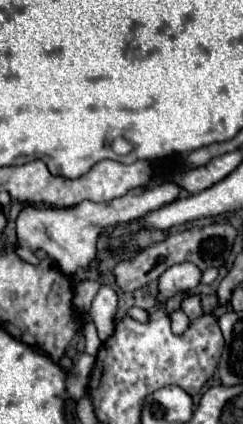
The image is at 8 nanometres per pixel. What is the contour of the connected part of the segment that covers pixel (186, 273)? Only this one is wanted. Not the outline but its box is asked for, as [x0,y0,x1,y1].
[156,263,200,307]

